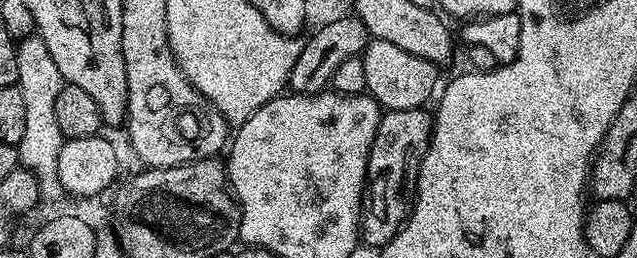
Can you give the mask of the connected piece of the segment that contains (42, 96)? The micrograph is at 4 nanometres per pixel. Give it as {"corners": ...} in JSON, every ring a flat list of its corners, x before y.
{"corners":[[38,35,25,36,17,41,16,74,18,89,24,94,25,125,24,138,18,143,18,163,34,175,40,186,40,200,43,205,50,204,54,195,62,192,62,183,58,180,58,158,64,143,60,126,56,126,56,94,60,94,64,83,60,70,56,70,56,62,52,62,52,54,48,54,48,46]]}

